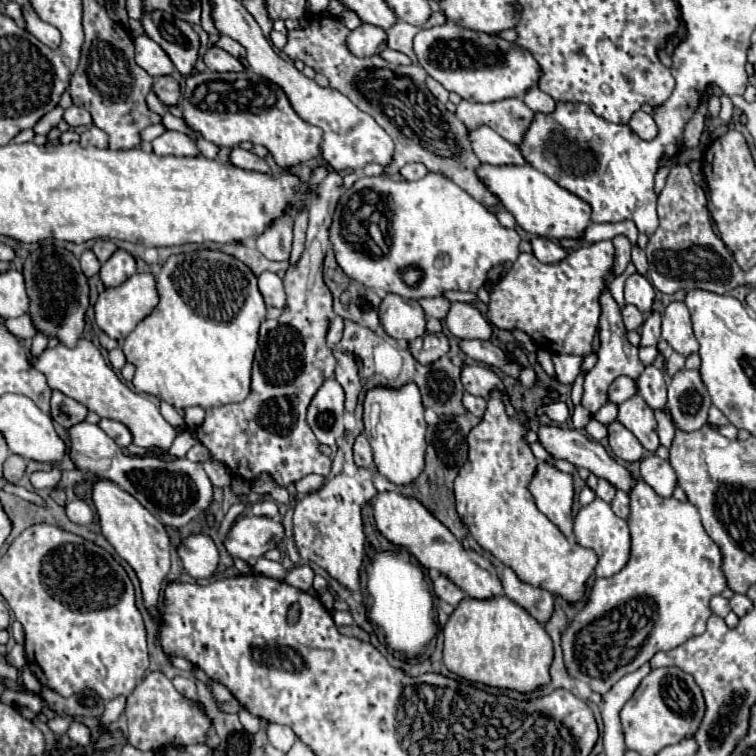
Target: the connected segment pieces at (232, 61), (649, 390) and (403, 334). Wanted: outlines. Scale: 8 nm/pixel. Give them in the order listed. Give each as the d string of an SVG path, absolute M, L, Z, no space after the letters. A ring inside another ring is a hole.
M213 45L207 53L205 53L205 65L213 71L243 71L245 67L239 63L239 59L235 59L233 55L229 55L227 51L223 51L221 47Z
M655 365L645 367L643 375L637 379L639 395L645 399L645 403L653 411L665 411L667 413L667 387L665 387L665 375Z
M387 295L379 305L379 321L393 339L413 341L425 333L425 313L413 299Z

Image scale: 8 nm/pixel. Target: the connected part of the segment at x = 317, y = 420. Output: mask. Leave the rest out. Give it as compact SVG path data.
M327 379L313 397L307 411L307 423L313 429L319 443L333 447L335 441L345 433L343 403L345 403L343 387L335 379Z

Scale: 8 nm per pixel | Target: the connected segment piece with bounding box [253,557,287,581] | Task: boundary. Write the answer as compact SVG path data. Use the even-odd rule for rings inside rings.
M261 557L261 559L255 563L253 569L255 569L255 573L267 575L267 577L271 577L271 579L279 579L279 581L283 581L285 575L287 575L287 571L285 571L285 567L283 567L281 563L277 563L277 561L269 561L269 559L265 559L265 557Z

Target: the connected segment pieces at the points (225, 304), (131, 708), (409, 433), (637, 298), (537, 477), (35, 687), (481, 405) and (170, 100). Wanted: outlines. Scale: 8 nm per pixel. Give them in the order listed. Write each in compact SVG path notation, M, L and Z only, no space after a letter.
M203 249L183 255L171 255L157 275L157 289L161 297L159 305L123 341L127 363L135 365L135 389L139 393L147 393L161 401L167 401L175 409L187 409L193 405L211 409L243 401L249 395L257 333L265 317L265 303L259 295L257 277L253 275L253 271L227 253Z
M159 671L149 673L129 695L125 705L129 723L129 743L141 751L159 751L165 745L193 745L203 743L211 721L203 715L201 707L183 697L173 683Z
M409 383L401 389L371 389L365 397L365 435L369 437L375 467L395 485L413 483L425 467L425 419L423 403L415 383Z
M633 273L625 283L625 303L635 305L641 313L649 313L655 299L653 285L639 273Z
M541 461L529 481L529 491L539 511L545 513L569 541L573 541L573 475L559 471L549 461Z
M23 665L23 667L21 667L21 679L23 679L23 685L25 685L31 693L39 693L39 691L41 691L41 683L39 683L37 677L31 673L29 665Z
M465 393L465 395L463 395L463 407L465 407L469 413L473 413L475 417L483 417L485 407L487 407L487 401L485 401L483 397L475 397L475 395Z
M157 77L153 83L153 91L165 105L177 105L181 97L181 85L173 77Z

